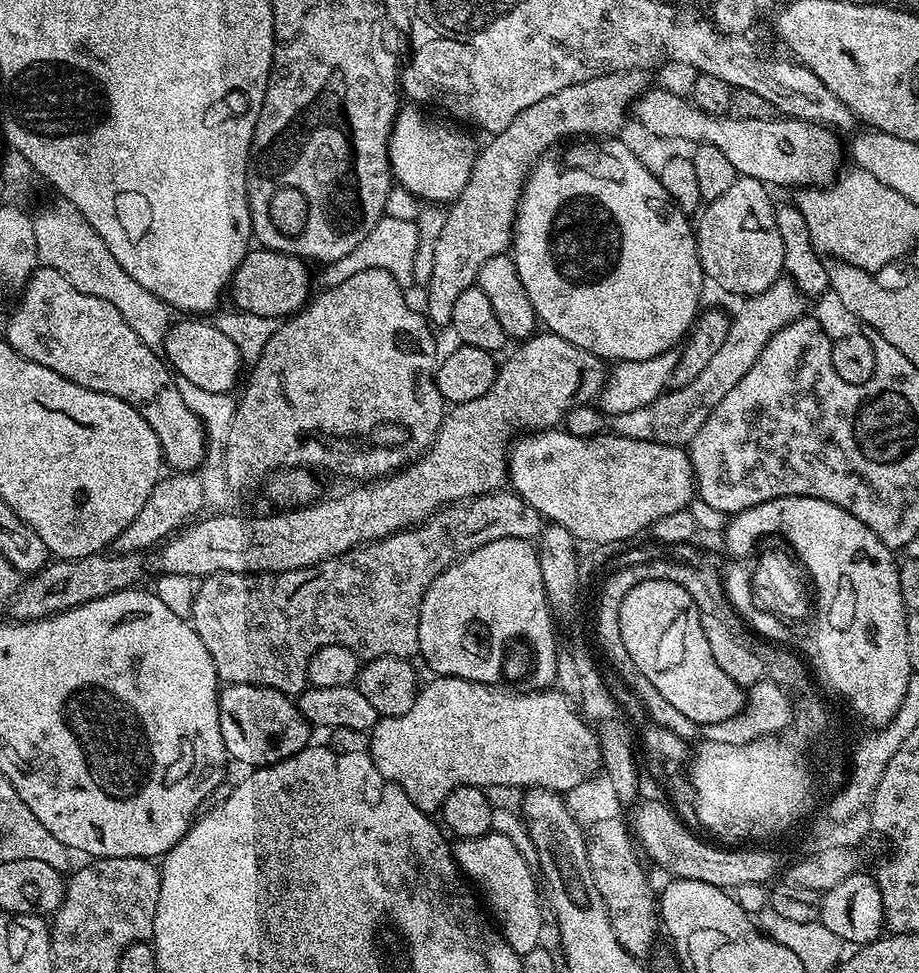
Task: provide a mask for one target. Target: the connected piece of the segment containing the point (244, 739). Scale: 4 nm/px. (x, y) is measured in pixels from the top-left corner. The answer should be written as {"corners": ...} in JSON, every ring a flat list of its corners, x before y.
{"corners":[[229,684,221,691,220,725,224,752,252,768,276,764,298,754,309,747,313,732,300,709,284,693,249,684]]}

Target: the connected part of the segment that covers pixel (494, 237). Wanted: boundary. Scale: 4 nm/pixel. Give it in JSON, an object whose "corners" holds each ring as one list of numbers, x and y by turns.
{"corners":[[631,68,628,72,611,72,605,76,599,76,598,78,590,78,586,82,578,82,574,86,566,86,566,90,558,90,558,94,550,94,550,98,542,98,542,102,534,102,534,106,530,106,527,110,522,110,522,114,515,116,510,122,510,126,506,126,506,130,495,133,491,137,492,140,488,145,481,147,476,153,476,161,474,162,474,170,470,170,470,182,466,182,464,189,456,195,455,200,451,201,447,205,444,213,444,225,442,226,442,234,438,234,438,242,434,242,434,274,430,274,430,282,426,286,426,292,428,292,428,308,426,307,426,315,433,325,444,326,451,325,452,315,454,314,454,302,458,302,458,298,462,294,462,290,473,287,480,279,480,271,482,266,490,258,495,256,503,256,512,247,512,233,516,226,516,214,520,206,520,196,523,195,525,184,529,180,529,176,532,173,532,169,535,168,536,163,541,158,547,157,548,152,556,143,559,142,563,136,576,136,572,138,612,138,617,135,616,132,624,124,624,119,629,119,630,109,639,100,643,92,647,92,650,87,650,81,648,81,649,73,643,68]]}

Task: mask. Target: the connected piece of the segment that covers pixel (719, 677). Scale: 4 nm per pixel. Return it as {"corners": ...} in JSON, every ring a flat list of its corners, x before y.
{"corners":[[660,580,638,582,622,598,618,622,621,624,622,643,634,665,652,676,656,688,660,688,660,692,680,708,680,712,688,712,688,716,696,720,724,720,724,716,732,716,732,712,740,708,736,683,726,670,718,666,718,662,714,662,714,654,710,654,710,642,706,642,706,634,702,630,699,607,691,594,678,583]]}

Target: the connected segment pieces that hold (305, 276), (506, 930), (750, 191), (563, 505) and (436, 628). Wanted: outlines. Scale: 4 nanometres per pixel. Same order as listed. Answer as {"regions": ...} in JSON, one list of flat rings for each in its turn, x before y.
{"regions":[[[263,246,253,247,242,258,230,281,230,296,237,309,250,314,262,314,266,318,287,318,300,311,310,299,312,276,308,273,309,265,301,257,291,256,285,252,275,252]],[[491,831,478,838,457,839,452,844,452,854,456,857,461,873,478,889,486,908,488,903,487,911,507,944,520,957,541,947,544,912,546,916,546,908,542,903,542,888,538,883,537,873,530,866,526,866,526,858,518,854,514,842,509,842,502,838,502,834]],[[737,175,734,186,730,186,722,198,707,201,706,207,699,213,696,245,705,277,728,292,737,292,740,298,766,290,774,281,781,279,784,272,776,204,768,192,771,192,769,185,762,181]],[[559,427,521,435,511,445,508,453,508,480,511,491,521,496,531,508,538,510,541,516,553,524,566,526,566,530,570,530,577,541,589,540,588,544,592,546,619,540,628,542,631,536,639,532,647,533,656,520,687,509,696,491,691,458,683,447,642,442,615,434,578,438]],[[498,538,498,542,486,542,486,546,482,546,470,554,466,554,461,560,456,561,455,564,451,564,442,574,438,574,438,578,434,578,434,582,430,582,430,586,422,598,420,617,418,618,419,655,421,657,424,656,425,662,433,668,433,673,436,676,453,676,454,678,469,680,470,682,496,686,501,683,504,675,504,653,517,642,524,642,527,636,536,636,534,656,537,661,555,661,558,655,558,649,556,649,556,644,558,645,558,628,555,628,552,622,554,623,554,613,548,606,546,590,542,586,542,566,540,565,540,554,537,545,533,541,523,540,522,538]]]}

